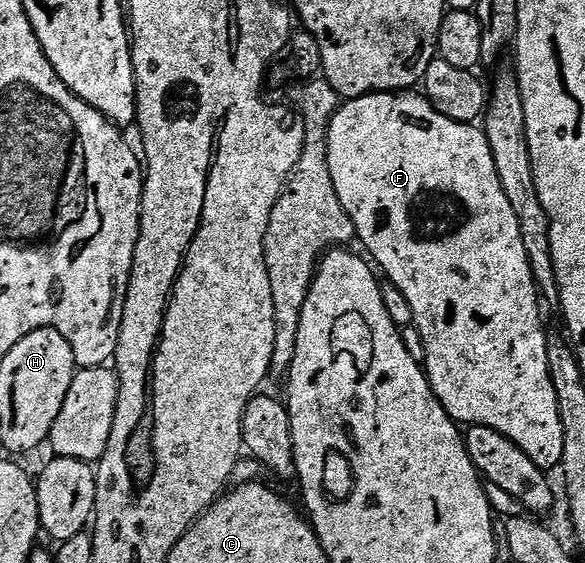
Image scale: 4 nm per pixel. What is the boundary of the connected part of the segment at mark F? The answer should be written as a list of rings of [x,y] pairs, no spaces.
[[[415,91],[370,93],[364,97],[344,100],[331,116],[327,128],[327,158],[329,171],[333,175],[333,185],[337,187],[337,199],[341,199],[341,207],[345,207],[352,223],[355,224],[358,244],[361,243],[368,249],[366,252],[370,260],[380,270],[383,268],[387,272],[386,280],[401,290],[405,299],[409,301],[409,307],[415,316],[414,328],[419,330],[423,340],[421,353],[422,356],[427,356],[425,372],[431,381],[431,390],[437,395],[437,399],[443,404],[452,421],[467,427],[484,425],[495,429],[513,443],[517,443],[517,447],[521,447],[521,451],[525,451],[525,455],[529,455],[529,459],[533,459],[533,463],[537,463],[539,469],[558,470],[563,463],[565,439],[557,391],[549,369],[547,350],[549,330],[543,326],[543,313],[539,310],[541,292],[530,267],[529,255],[526,253],[522,238],[521,223],[498,177],[493,151],[490,150],[489,139],[484,130],[466,121],[454,121],[441,115],[431,106],[426,96]]]

